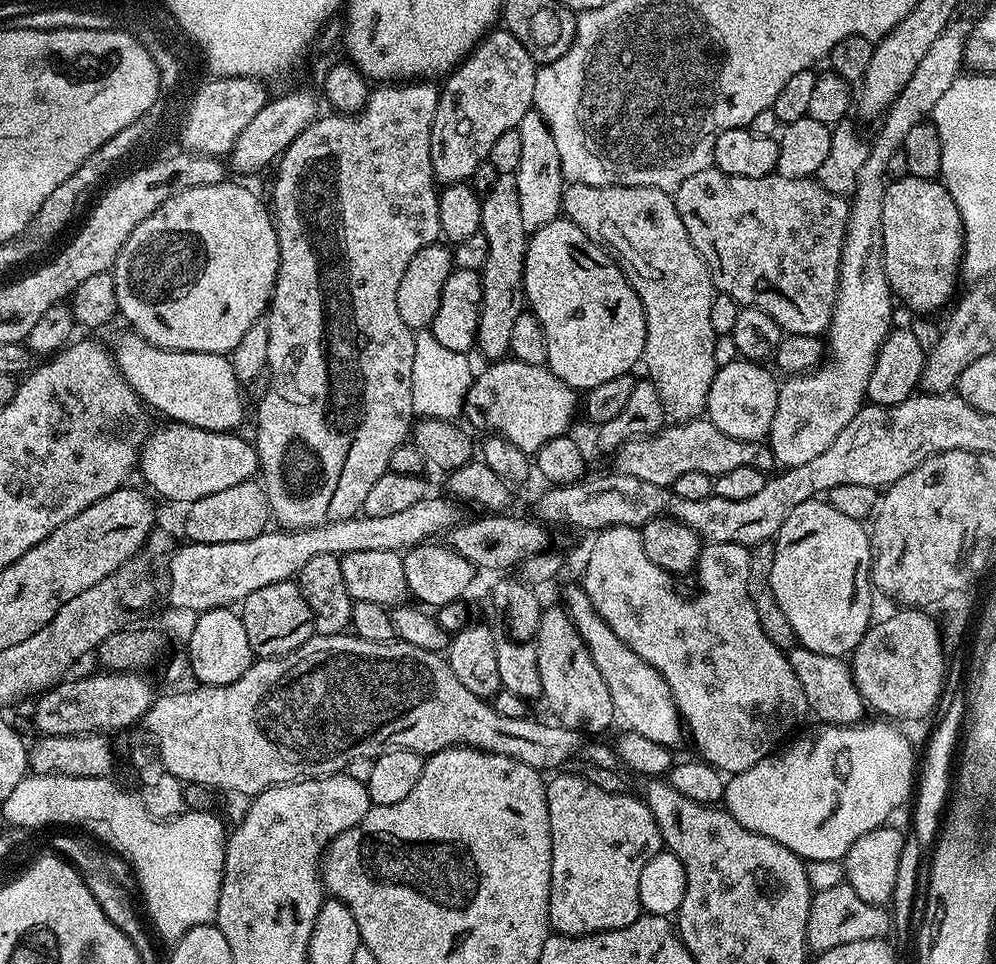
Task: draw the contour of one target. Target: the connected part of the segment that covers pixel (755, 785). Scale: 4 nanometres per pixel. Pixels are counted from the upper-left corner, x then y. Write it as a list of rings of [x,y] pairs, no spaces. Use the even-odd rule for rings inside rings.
[[[884,718],[872,719],[876,720],[858,724],[817,723],[817,728],[802,733],[789,748],[781,747],[775,754],[762,758],[762,762],[750,766],[750,770],[735,773],[725,783],[723,807],[746,830],[774,838],[774,842],[786,846],[805,862],[843,861],[850,846],[862,834],[887,825],[892,812],[908,804],[914,792],[917,750],[912,749],[911,742],[896,729],[899,727],[895,723]]]

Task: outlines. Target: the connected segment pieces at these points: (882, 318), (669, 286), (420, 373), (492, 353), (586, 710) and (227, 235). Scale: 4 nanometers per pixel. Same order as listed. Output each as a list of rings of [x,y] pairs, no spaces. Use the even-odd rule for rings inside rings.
[[[953,19],[952,23],[946,26],[946,30],[942,30],[942,34],[934,38],[930,50],[926,50],[926,55],[922,58],[922,62],[918,62],[914,74],[910,74],[910,82],[902,86],[902,94],[894,98],[894,102],[888,106],[887,112],[879,121],[881,124],[876,132],[876,138],[871,139],[866,166],[862,166],[860,180],[856,183],[856,189],[850,194],[848,225],[840,255],[840,285],[836,291],[836,305],[826,333],[827,359],[810,372],[789,375],[785,379],[788,381],[785,384],[783,381],[779,385],[778,406],[774,410],[774,422],[768,431],[766,443],[772,449],[773,461],[777,465],[780,464],[781,469],[802,466],[805,462],[818,458],[818,454],[822,454],[822,450],[826,450],[826,446],[830,446],[830,442],[834,442],[834,438],[838,438],[838,434],[842,434],[842,430],[850,426],[850,418],[854,418],[854,414],[858,414],[858,410],[866,403],[870,370],[874,370],[878,350],[894,327],[892,321],[894,297],[884,269],[884,235],[882,234],[882,202],[888,163],[890,158],[894,158],[896,152],[903,149],[904,139],[906,134],[910,134],[910,129],[918,126],[925,118],[931,117],[938,98],[941,98],[946,90],[950,90],[961,75],[960,68],[965,67],[964,49],[968,46],[970,24],[960,19]]]
[[[569,183],[564,189],[562,212],[570,222],[574,222],[574,226],[591,234],[615,253],[632,289],[638,294],[646,318],[646,346],[642,364],[643,367],[648,367],[647,379],[658,390],[658,398],[662,398],[665,413],[676,422],[697,419],[708,407],[710,382],[714,382],[717,369],[714,360],[717,335],[710,326],[710,302],[714,295],[714,285],[704,259],[690,242],[686,226],[682,226],[675,199],[661,188],[625,184],[603,188]]]
[[[430,330],[416,332],[414,374],[412,375],[412,410],[417,417],[455,421],[463,413],[464,399],[474,379],[469,353],[450,350],[434,338]]]
[[[497,175],[494,186],[488,192],[483,193],[480,201],[482,206],[482,222],[480,231],[486,238],[488,253],[483,268],[479,270],[482,282],[482,306],[478,318],[478,334],[476,335],[476,348],[485,356],[485,361],[495,362],[509,355],[510,333],[514,327],[514,321],[518,314],[526,310],[526,297],[524,294],[524,255],[528,249],[529,232],[522,226],[522,217],[518,211],[518,186],[515,175]]]
[[[559,605],[545,607],[541,611],[538,634],[539,682],[542,683],[541,697],[554,714],[553,719],[564,728],[577,732],[600,732],[615,721],[615,708],[605,679],[600,675],[593,659],[590,658],[587,644]]]
[[[225,182],[214,186],[195,186],[195,191],[182,190],[182,194],[174,194],[150,218],[146,218],[136,227],[134,234],[126,238],[126,246],[118,254],[114,267],[111,269],[116,287],[116,307],[119,315],[131,331],[140,335],[159,348],[169,348],[179,352],[209,352],[210,354],[231,354],[238,342],[246,335],[246,330],[255,324],[256,320],[265,315],[272,298],[272,289],[276,286],[276,275],[280,269],[280,247],[276,237],[276,226],[269,205],[264,205],[254,193],[240,184]]]

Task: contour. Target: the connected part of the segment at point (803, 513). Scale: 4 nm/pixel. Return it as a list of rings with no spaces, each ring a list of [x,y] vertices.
[[[820,498],[802,502],[802,506],[794,506],[794,510],[790,510],[790,518],[786,518],[786,522],[780,524],[780,528],[774,537],[774,566],[770,570],[770,586],[774,590],[774,598],[778,602],[782,614],[786,614],[786,618],[790,621],[791,635],[796,637],[799,647],[809,648],[818,654],[839,656],[841,658],[847,657],[856,649],[858,642],[862,642],[862,638],[868,632],[874,620],[874,615],[872,616],[871,594],[868,592],[856,592],[856,588],[863,586],[864,580],[866,584],[871,571],[872,545],[870,543],[869,533],[861,521],[855,520],[854,518],[846,518],[846,514],[838,514],[838,510],[834,510],[834,506],[830,506]]]

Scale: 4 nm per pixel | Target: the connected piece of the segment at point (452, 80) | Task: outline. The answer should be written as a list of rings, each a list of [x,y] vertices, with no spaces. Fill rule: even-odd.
[[[489,31],[439,89],[440,101],[430,130],[430,162],[437,181],[471,181],[474,170],[487,161],[490,146],[498,142],[498,134],[516,129],[524,115],[533,111],[538,65],[512,32],[496,31]]]

